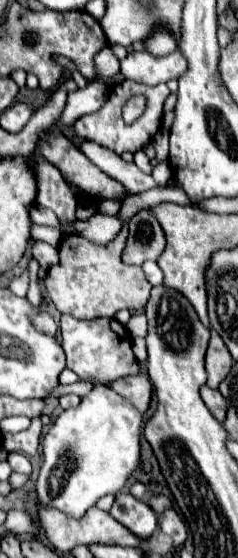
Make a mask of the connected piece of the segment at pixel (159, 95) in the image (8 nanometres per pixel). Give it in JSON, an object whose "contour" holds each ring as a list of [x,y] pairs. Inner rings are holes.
{"contour":[[[125,80],[121,84],[111,86],[109,96],[105,100],[105,104],[101,106],[101,110],[97,110],[95,114],[89,116],[81,116],[75,124],[73,130],[75,134],[79,134],[79,138],[87,138],[89,142],[99,142],[101,146],[107,146],[109,150],[115,150],[115,154],[123,154],[123,152],[139,152],[143,150],[145,144],[151,142],[151,138],[155,136],[155,132],[161,126],[161,116],[163,116],[163,102],[169,96],[169,88],[167,84],[157,84],[157,86],[143,86],[139,82],[133,80]],[[129,92],[141,92],[141,96],[147,100],[147,106],[143,110],[143,114],[133,122],[133,124],[125,124],[121,118],[121,110],[125,106],[125,102],[129,100]]]}

